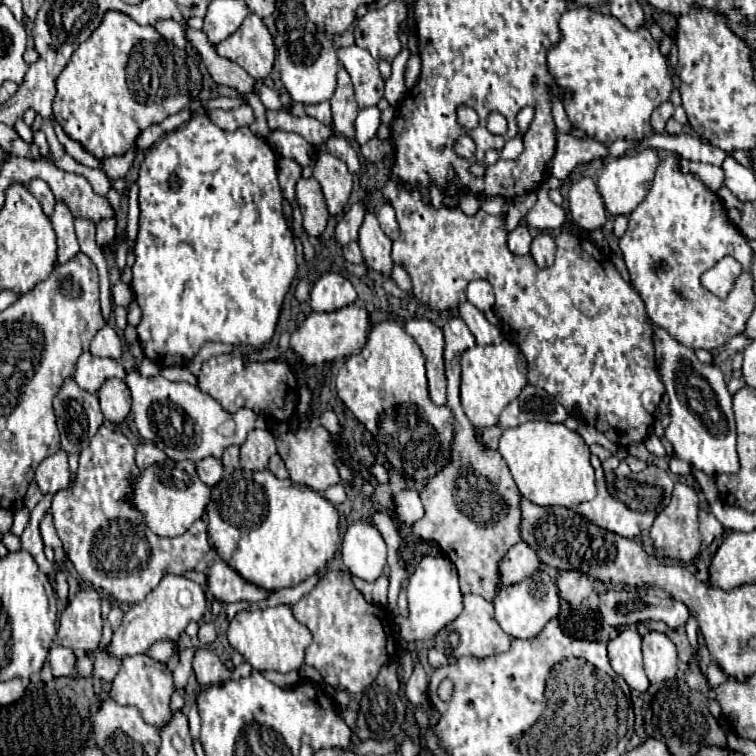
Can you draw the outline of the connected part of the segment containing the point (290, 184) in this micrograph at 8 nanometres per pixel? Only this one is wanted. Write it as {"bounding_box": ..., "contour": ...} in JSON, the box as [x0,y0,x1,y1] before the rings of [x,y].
{"bounding_box":[279,158,301,204],"contour":[[[281,158],[279,160],[279,184],[283,198],[291,204],[295,200],[295,184],[301,178],[301,166],[295,160]]]}

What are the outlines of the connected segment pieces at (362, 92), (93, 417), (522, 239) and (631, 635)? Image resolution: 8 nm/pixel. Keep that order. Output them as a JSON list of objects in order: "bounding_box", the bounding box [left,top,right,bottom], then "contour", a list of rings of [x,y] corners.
[{"bounding_box":[337,46,385,108],"contour":[[[359,46],[339,48],[337,58],[351,76],[359,108],[377,106],[377,102],[383,98],[383,86],[385,86],[377,68],[377,60],[373,60],[373,56]]]},{"bounding_box":[53,378,103,454],"contour":[[[73,378],[61,384],[53,398],[53,410],[61,434],[61,448],[67,454],[79,454],[87,448],[91,436],[103,422],[97,396],[81,390]]]},{"bounding_box":[509,226,531,256],"contour":[[[517,226],[511,234],[509,234],[509,250],[515,256],[525,256],[529,254],[529,246],[531,246],[531,234],[527,226]]]},{"bounding_box":[607,628,649,692],"contour":[[[627,628],[619,632],[619,636],[609,642],[607,650],[613,670],[629,684],[629,688],[637,692],[645,692],[649,688],[649,680],[643,670],[639,632],[635,628]]]}]

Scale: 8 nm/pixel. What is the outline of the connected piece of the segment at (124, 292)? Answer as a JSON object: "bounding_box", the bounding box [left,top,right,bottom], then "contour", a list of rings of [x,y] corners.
{"bounding_box":[111,280,133,306],"contour":[[[117,280],[117,282],[113,284],[111,296],[113,296],[113,304],[115,304],[115,306],[129,306],[131,300],[133,300],[133,294],[131,294],[129,284],[125,284],[123,280]]]}

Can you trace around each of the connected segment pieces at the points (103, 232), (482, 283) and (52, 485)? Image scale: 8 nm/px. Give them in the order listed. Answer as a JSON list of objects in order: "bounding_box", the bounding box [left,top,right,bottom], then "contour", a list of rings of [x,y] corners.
[{"bounding_box":[97,218,115,246],"contour":[[[115,218],[99,220],[97,222],[97,244],[103,246],[109,240],[113,240],[113,236],[115,236]]]},{"bounding_box":[467,280,493,312],"contour":[[[473,280],[467,286],[467,300],[479,308],[481,312],[487,312],[493,308],[493,288],[487,280]]]},{"bounding_box":[35,450,69,494],"contour":[[[59,450],[57,454],[45,458],[39,468],[35,470],[35,480],[39,484],[39,488],[43,490],[43,494],[55,494],[63,488],[69,486],[69,466],[67,466],[67,454],[63,450]]]}]

